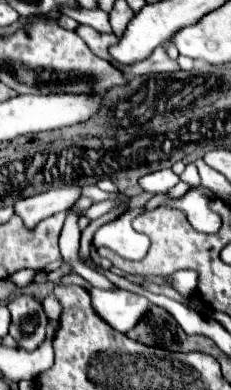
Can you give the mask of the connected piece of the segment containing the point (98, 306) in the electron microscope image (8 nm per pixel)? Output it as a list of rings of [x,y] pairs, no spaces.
[[[90,288],[90,298],[94,312],[122,334],[142,318],[142,310],[146,310],[146,306],[152,306],[144,296],[130,290]]]

